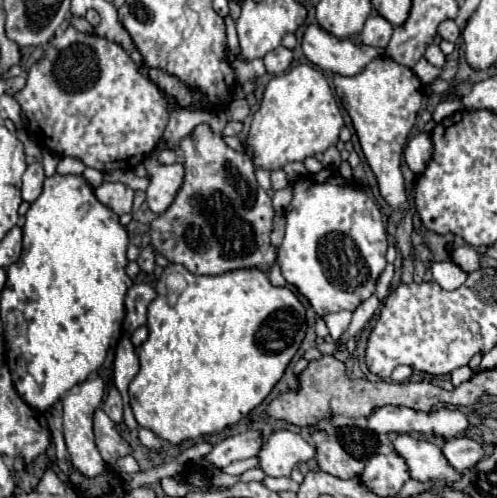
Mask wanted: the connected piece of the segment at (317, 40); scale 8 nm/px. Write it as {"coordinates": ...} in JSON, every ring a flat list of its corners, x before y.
{"coordinates":[[319,25,305,27,301,49,313,65,347,77,357,75,357,71,361,71,369,59,375,59,383,53,375,47,353,45,349,39,337,39]]}

